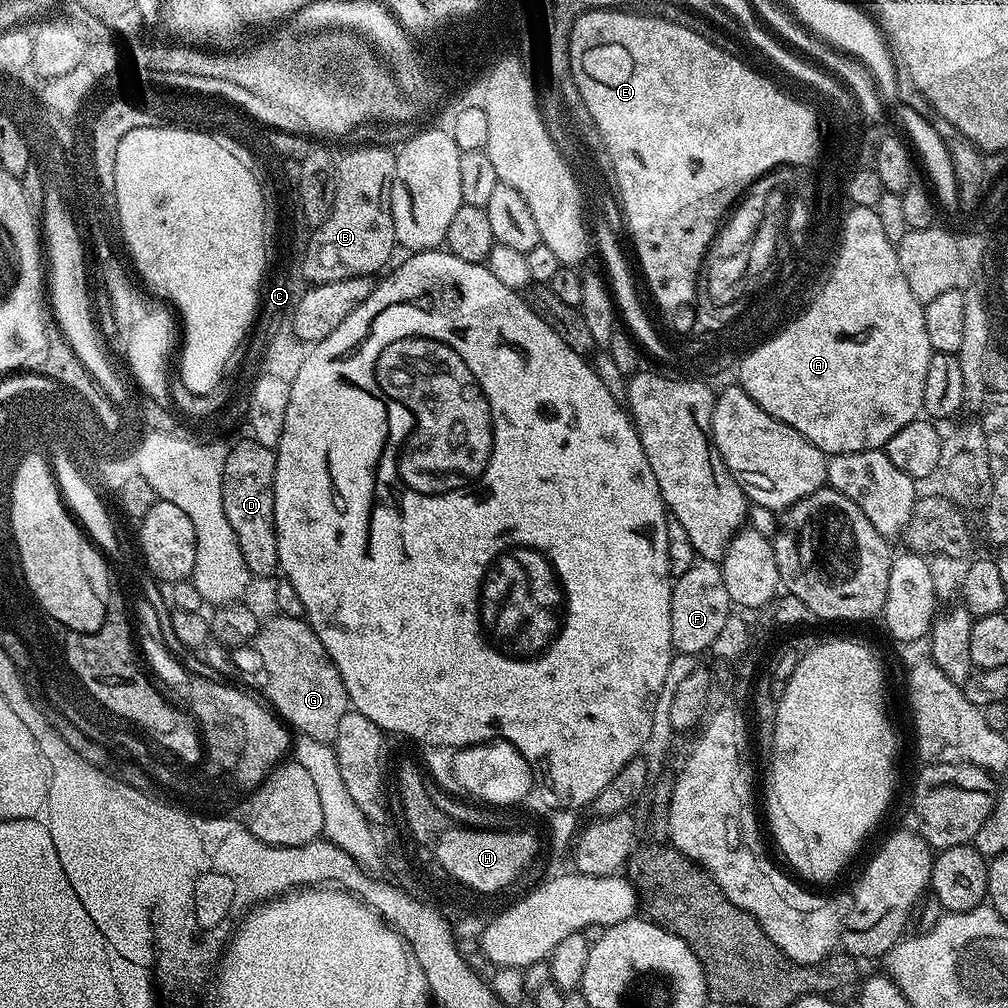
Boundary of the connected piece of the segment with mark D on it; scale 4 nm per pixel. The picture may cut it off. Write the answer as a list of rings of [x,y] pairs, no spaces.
[[[243,444],[236,448],[228,463],[228,473],[223,474],[222,502],[226,510],[226,519],[234,529],[234,538],[238,538],[238,550],[246,562],[252,576],[272,576],[279,569],[278,538],[274,522],[274,474],[276,473],[275,451],[264,451],[256,444]]]

